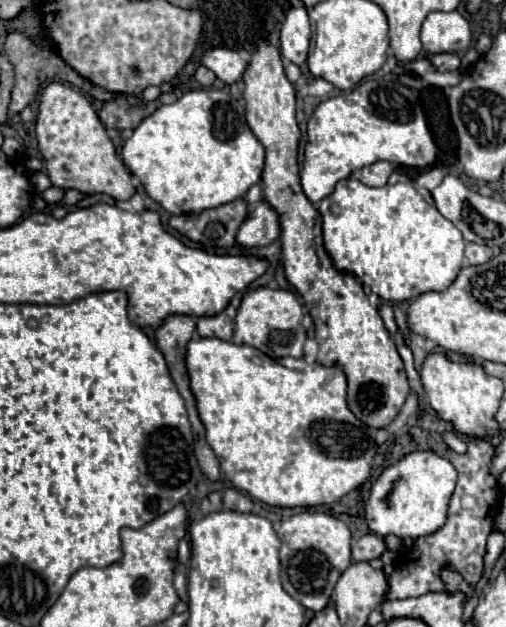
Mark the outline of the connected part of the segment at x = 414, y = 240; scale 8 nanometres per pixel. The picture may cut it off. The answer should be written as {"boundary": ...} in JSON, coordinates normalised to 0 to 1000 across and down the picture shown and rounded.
{"boundary":[[[682,284],[666,290],[654,313],[630,322],[630,338],[638,344],[642,396],[654,405],[662,424],[698,437],[713,453],[749,469],[757,482],[812,478],[848,463],[875,466],[891,456],[911,431],[919,399],[919,383],[911,370],[899,364],[899,357],[872,344],[872,338],[860,332],[852,309],[812,290],[733,300],[702,284]]]}

